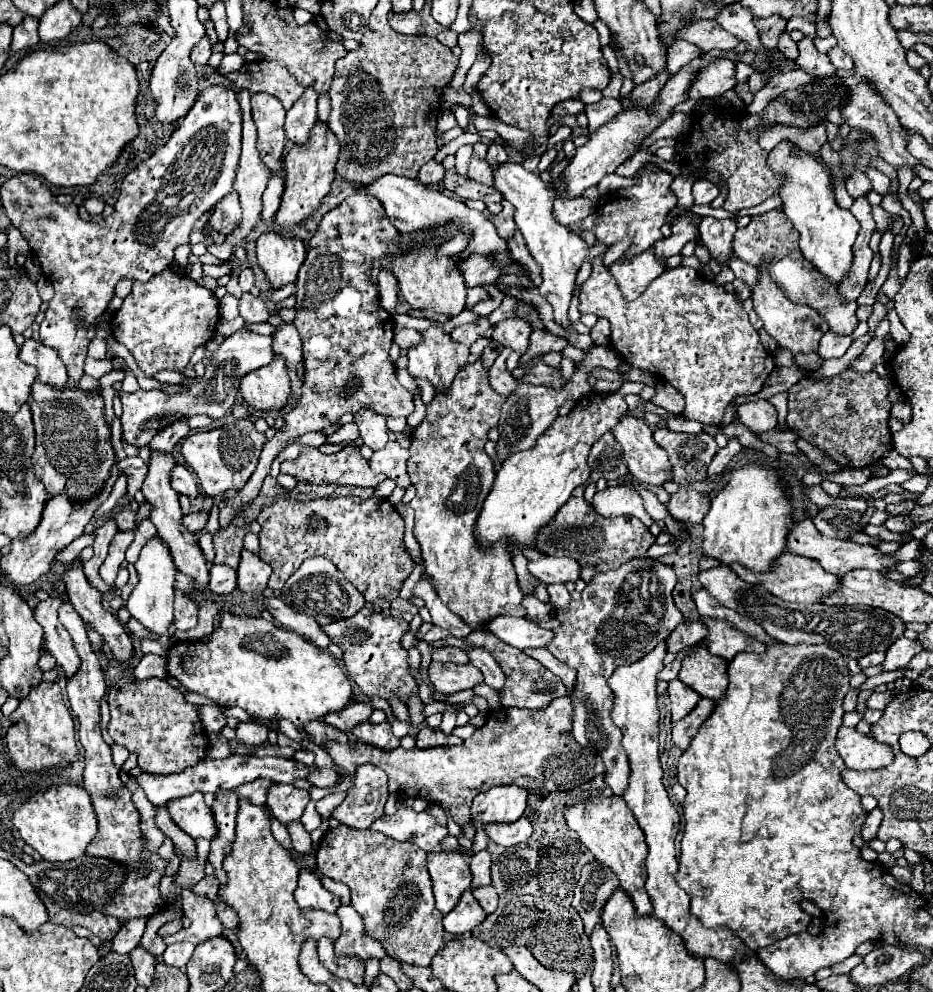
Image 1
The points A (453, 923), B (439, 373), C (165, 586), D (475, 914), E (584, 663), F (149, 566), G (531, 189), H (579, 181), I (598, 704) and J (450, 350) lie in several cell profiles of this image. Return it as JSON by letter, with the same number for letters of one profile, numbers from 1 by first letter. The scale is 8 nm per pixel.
{"A":1,"B":2,"C":3,"D":1,"E":4,"F":3,"G":5,"H":6,"I":4,"J":2}

